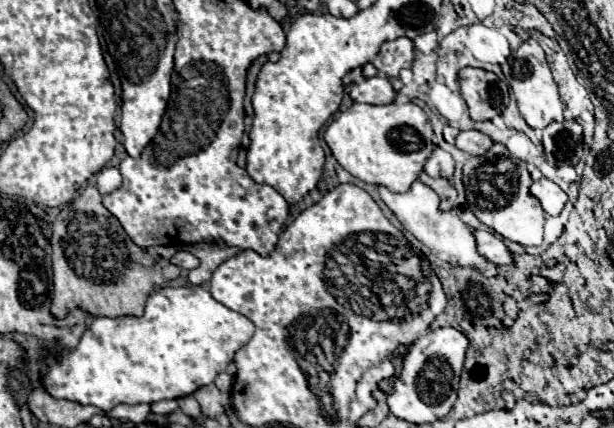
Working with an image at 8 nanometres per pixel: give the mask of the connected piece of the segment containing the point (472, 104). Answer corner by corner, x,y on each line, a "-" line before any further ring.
465,67
459,71
459,83
473,121
489,121
509,105
507,83
495,73

